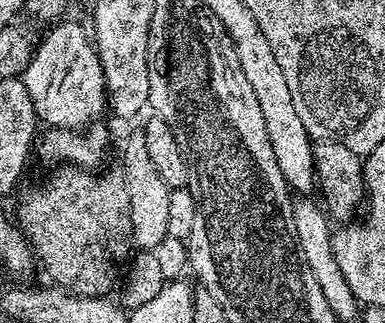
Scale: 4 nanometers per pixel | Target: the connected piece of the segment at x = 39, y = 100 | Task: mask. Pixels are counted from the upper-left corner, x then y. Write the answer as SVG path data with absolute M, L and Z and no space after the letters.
M64 18L54 25L47 41L36 47L29 66L22 74L25 90L33 102L33 110L44 125L52 128L82 130L98 121L103 108L108 107L109 95L99 53L92 37L72 18Z

